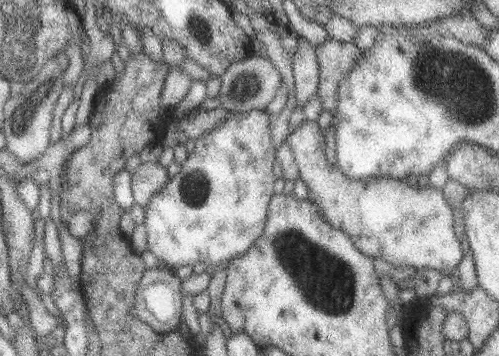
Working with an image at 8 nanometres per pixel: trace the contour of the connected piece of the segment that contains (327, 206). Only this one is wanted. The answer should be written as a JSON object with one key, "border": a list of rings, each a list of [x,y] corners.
{"border":[[[300,122],[293,132],[286,136],[286,145],[291,151],[298,170],[298,179],[305,183],[308,200],[319,209],[321,216],[333,228],[346,232],[355,249],[372,259],[381,259],[400,270],[405,266],[414,269],[431,269],[450,275],[461,261],[462,251],[459,246],[458,232],[453,222],[452,208],[443,198],[441,189],[409,186],[405,181],[387,177],[371,177],[365,180],[351,180],[336,167],[331,167],[325,159],[323,135],[316,122]]]}

